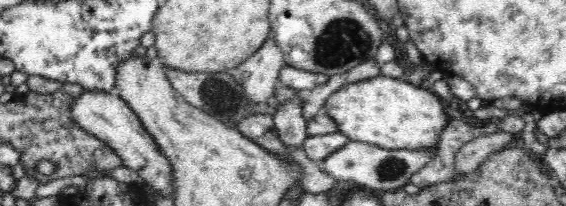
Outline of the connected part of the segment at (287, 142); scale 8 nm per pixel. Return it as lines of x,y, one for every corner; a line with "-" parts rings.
300,97
281,103
273,114
276,130
280,141
287,148
302,148
307,140
307,123
302,115
302,101

